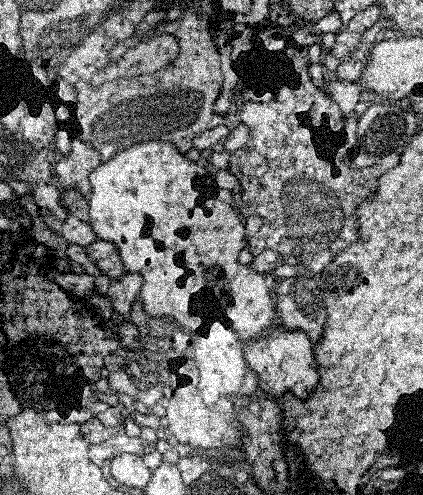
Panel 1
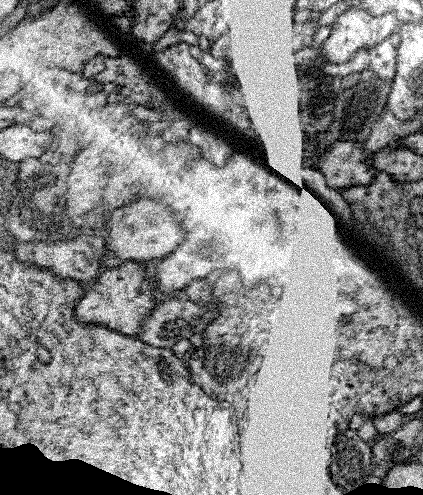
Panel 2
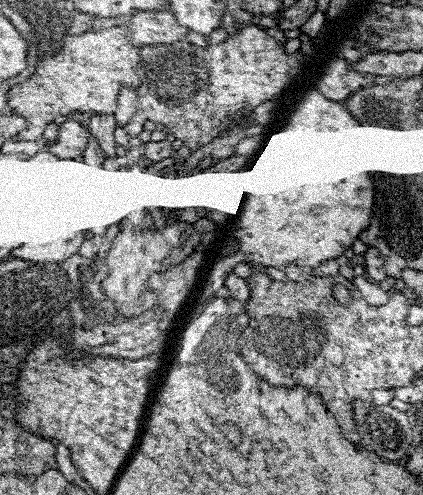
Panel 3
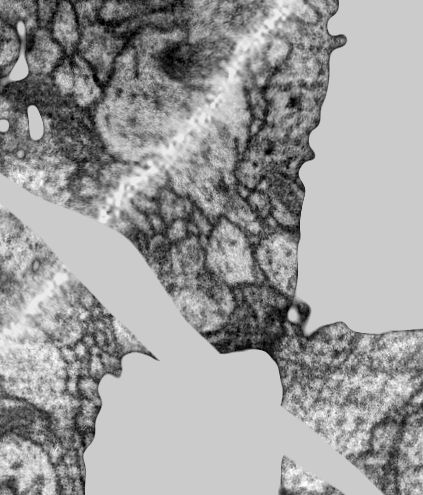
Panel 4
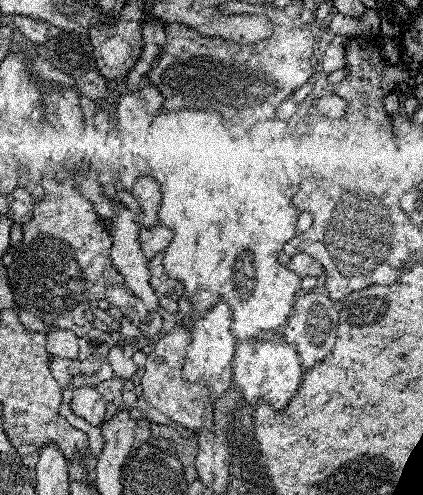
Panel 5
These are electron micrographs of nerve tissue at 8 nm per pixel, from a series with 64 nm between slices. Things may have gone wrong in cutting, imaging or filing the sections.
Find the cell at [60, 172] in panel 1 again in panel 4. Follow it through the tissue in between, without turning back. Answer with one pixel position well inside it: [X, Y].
[77, 82]

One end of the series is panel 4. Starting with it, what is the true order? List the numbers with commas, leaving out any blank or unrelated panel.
4, 2, 3, 1, 5

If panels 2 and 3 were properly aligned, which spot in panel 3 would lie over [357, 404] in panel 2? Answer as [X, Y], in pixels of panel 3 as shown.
[374, 383]

